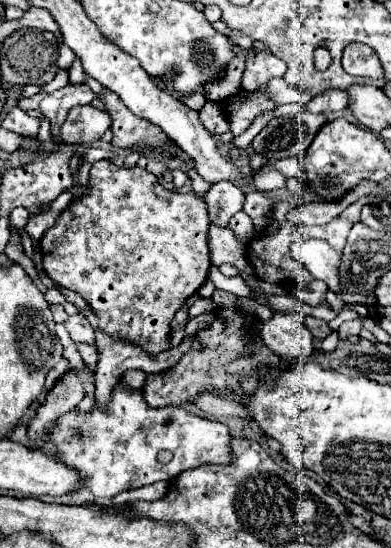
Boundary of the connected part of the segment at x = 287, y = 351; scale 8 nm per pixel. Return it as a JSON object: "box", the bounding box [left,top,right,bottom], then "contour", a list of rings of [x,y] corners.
{"box":[259,312,313,358],"contour":[[[275,312],[271,320],[263,322],[259,332],[263,344],[273,350],[277,356],[283,358],[297,358],[297,356],[311,356],[313,352],[313,336],[303,324],[303,314],[283,314]]]}

